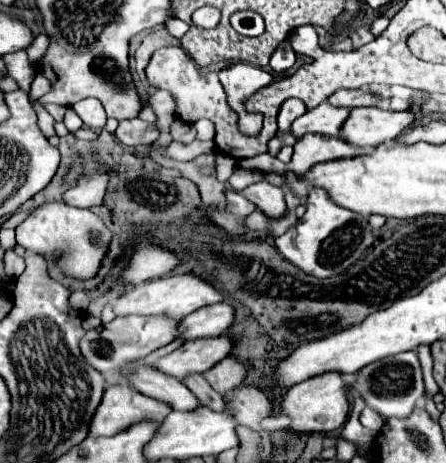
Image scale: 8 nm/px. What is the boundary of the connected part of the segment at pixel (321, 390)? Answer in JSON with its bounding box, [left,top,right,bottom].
[280,372,348,432]

